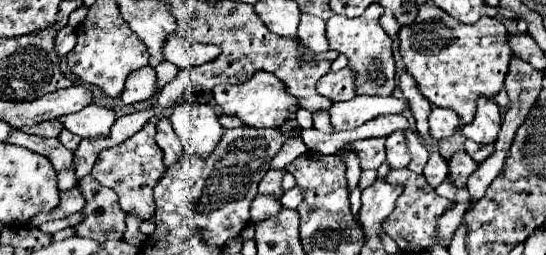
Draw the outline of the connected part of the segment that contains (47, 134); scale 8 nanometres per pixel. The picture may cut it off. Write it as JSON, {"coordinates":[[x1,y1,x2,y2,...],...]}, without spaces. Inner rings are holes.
{"coordinates":[[46,120,34,126,22,126,24,134,36,134,36,136,44,136,44,138,54,138,60,134,62,124,58,120]]}

